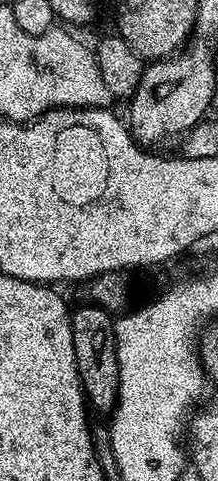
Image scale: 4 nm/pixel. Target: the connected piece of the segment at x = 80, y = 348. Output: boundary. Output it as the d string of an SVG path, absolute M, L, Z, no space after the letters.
M85 303L84 306L74 308L71 314L71 328L73 330L74 358L77 359L78 375L82 380L84 396L90 408L110 414L119 397L120 367L117 365L114 318L112 314L99 305Z

